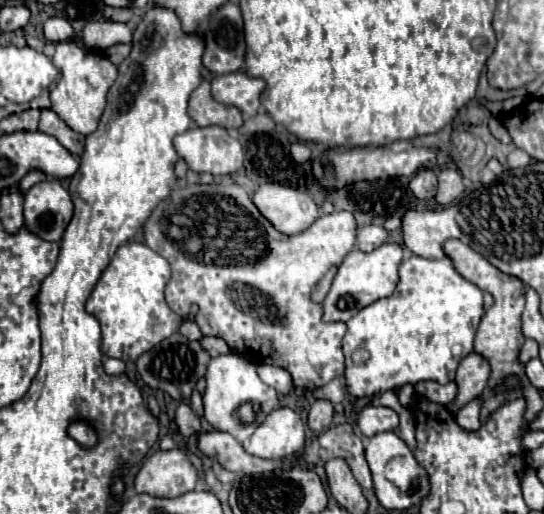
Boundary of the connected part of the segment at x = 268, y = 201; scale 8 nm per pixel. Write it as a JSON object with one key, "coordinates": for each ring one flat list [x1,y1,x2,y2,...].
{"coordinates":[[264,183,254,193,254,205,258,211,286,235,298,235,306,231,318,217,318,205,306,195,280,183]]}

